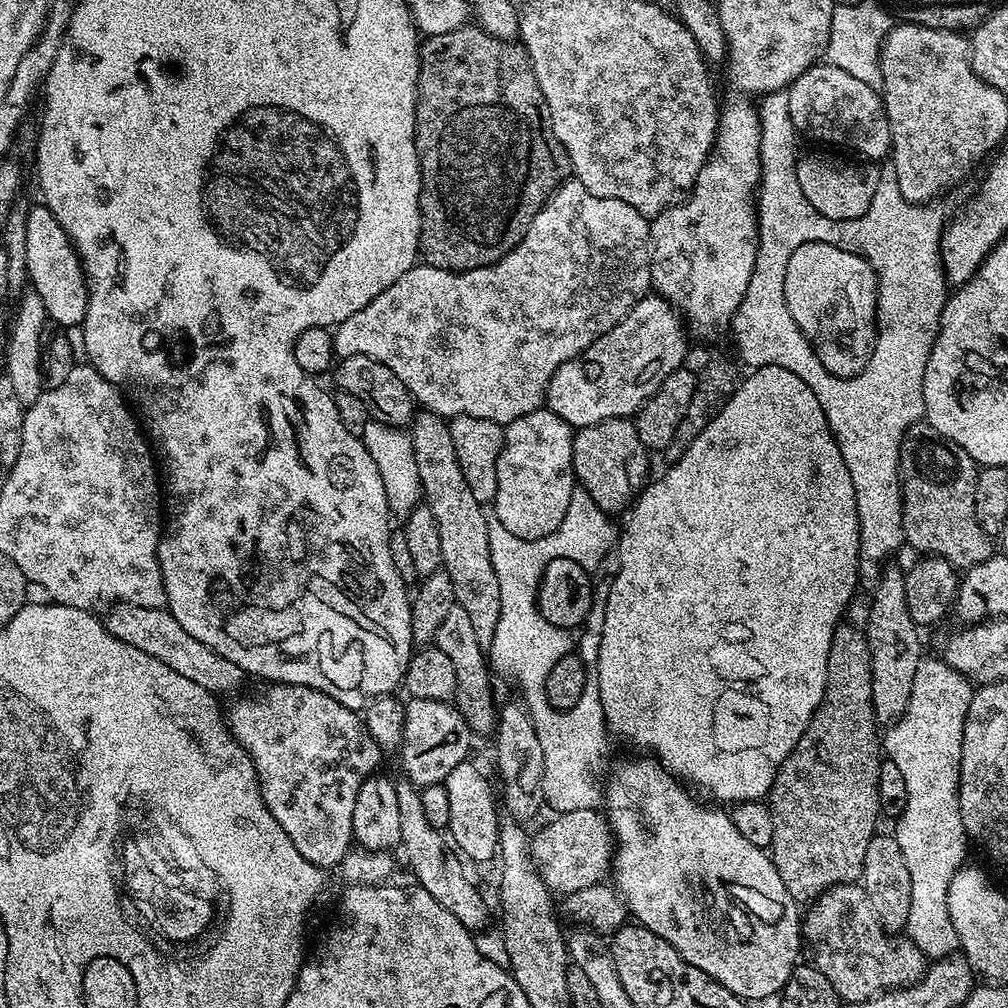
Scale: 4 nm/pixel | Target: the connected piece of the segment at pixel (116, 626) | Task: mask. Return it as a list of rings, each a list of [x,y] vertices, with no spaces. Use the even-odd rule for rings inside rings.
[[[116,602],[108,610],[108,617],[103,617],[102,623],[109,634],[126,642],[126,646],[134,646],[134,650],[142,650],[142,654],[150,654],[150,658],[158,658],[158,662],[166,662],[170,670],[182,674],[182,678],[190,678],[190,682],[202,686],[202,690],[223,698],[227,692],[238,691],[246,681],[246,673],[234,666],[234,662],[222,658],[222,654],[198,642],[198,638],[186,634],[178,618],[174,618],[167,607],[150,608]]]

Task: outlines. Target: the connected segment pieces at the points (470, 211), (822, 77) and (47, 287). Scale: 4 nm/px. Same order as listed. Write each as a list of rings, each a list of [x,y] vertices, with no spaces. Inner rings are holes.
[[[465,26],[450,34],[429,36],[420,45],[420,73],[416,87],[416,149],[420,159],[420,251],[423,263],[451,272],[465,272],[497,264],[530,230],[530,222],[544,208],[552,193],[569,179],[572,171],[570,158],[562,142],[555,137],[552,122],[548,118],[546,98],[523,44],[510,40],[499,40],[479,26]]]
[[[817,62],[792,81],[786,91],[790,98],[790,118],[801,137],[849,148],[868,162],[880,162],[891,153],[890,122],[881,93],[854,78],[854,74],[846,74],[846,70],[827,62]]]
[[[36,202],[36,205],[33,203],[28,209],[28,217],[26,218],[26,266],[28,267],[28,284],[30,285],[31,291],[36,292],[38,298],[42,300],[47,319],[63,329],[83,325],[84,319],[86,318],[86,306],[88,305],[88,280],[84,276],[83,266],[80,265],[80,255],[76,253],[76,246],[66,234],[66,230],[62,230],[58,218],[54,218],[52,211],[42,202]]]

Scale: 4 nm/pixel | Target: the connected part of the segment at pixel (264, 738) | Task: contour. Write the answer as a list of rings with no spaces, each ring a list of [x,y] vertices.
[[[272,682],[257,700],[236,704],[227,709],[226,723],[232,737],[250,754],[256,777],[260,779],[260,793],[274,814],[274,822],[286,830],[298,854],[304,860],[325,870],[335,869],[353,847],[352,811],[362,782],[377,771],[382,749],[368,732],[359,711],[334,702],[327,692],[297,684]]]

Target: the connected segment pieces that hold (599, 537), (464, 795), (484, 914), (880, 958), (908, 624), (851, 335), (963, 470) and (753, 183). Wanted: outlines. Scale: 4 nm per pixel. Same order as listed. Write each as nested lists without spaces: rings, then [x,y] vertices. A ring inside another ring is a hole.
[[[577,486],[572,489],[566,518],[562,518],[558,530],[537,540],[523,540],[510,534],[510,530],[506,530],[506,526],[495,518],[488,521],[490,562],[494,562],[494,574],[498,574],[500,617],[498,630],[494,630],[494,642],[486,654],[491,671],[497,677],[513,680],[524,695],[521,696],[522,702],[528,707],[534,722],[534,734],[538,734],[538,742],[542,745],[544,802],[556,814],[601,807],[602,792],[598,784],[596,788],[596,771],[604,764],[606,725],[603,712],[593,715],[589,709],[575,707],[560,711],[547,700],[544,693],[547,675],[563,655],[573,651],[574,636],[569,629],[554,626],[542,618],[540,607],[536,604],[536,592],[540,589],[540,579],[546,566],[554,562],[554,558],[570,558],[589,570],[595,569],[595,564],[611,548],[613,551],[618,540],[617,525],[615,528],[608,520],[611,519],[601,510],[598,502],[590,498],[586,489]]]
[[[473,762],[454,766],[444,780],[444,788],[450,802],[450,818],[446,827],[451,843],[469,861],[488,860],[497,855],[500,847],[501,813],[498,811],[498,796],[492,793],[492,784],[484,777],[484,772]],[[496,808],[497,812],[496,813]],[[468,856],[469,857],[468,857]]]
[[[400,778],[395,781],[395,786],[402,833],[399,847],[404,848],[404,856],[416,875],[415,883],[424,888],[426,894],[430,894],[430,898],[438,902],[438,906],[450,910],[450,914],[454,914],[454,918],[458,918],[458,922],[462,922],[462,926],[466,926],[469,932],[479,933],[479,928],[488,924],[488,904],[484,901],[483,894],[476,889],[475,882],[464,873],[465,861],[461,853],[449,843],[445,833],[431,825],[426,818],[422,792],[418,785],[407,778]]]
[[[860,882],[834,886],[807,905],[802,916],[802,940],[806,952],[812,955],[811,963],[830,978],[830,986],[838,990],[841,1001],[848,1006],[894,988],[909,988],[926,971],[922,950],[903,935],[890,935],[884,929]]]
[[[885,567],[880,573],[880,585],[872,592],[870,622],[866,629],[870,646],[870,670],[872,671],[872,701],[877,725],[891,726],[899,720],[910,702],[910,690],[914,690],[914,674],[922,659],[920,634],[922,628],[910,616],[906,604],[905,569]]]
[[[832,242],[832,254],[846,254],[848,268],[864,268],[866,270],[864,274],[868,274],[868,278],[874,278],[874,292],[870,294],[870,296],[874,296],[874,300],[872,300],[874,306],[872,306],[870,320],[866,322],[866,330],[862,328],[862,324],[856,324],[854,290],[842,290],[842,288],[846,288],[846,286],[842,286],[842,280],[822,280],[824,276],[818,276],[818,268],[812,268],[812,264],[818,260],[812,260],[812,258],[804,260],[800,264],[810,264],[810,266],[798,266],[798,268],[796,266],[792,268],[792,260],[790,260],[790,266],[786,268],[786,274],[790,272],[790,276],[786,276],[786,294],[788,294],[792,314],[796,316],[800,326],[804,326],[804,330],[818,342],[820,358],[816,362],[822,368],[822,372],[852,374],[852,372],[860,370],[864,362],[870,362],[870,354],[880,344],[880,338],[882,338],[880,274],[876,270],[876,266],[872,264],[868,252],[858,250],[858,246],[852,246],[852,242],[850,242],[850,248],[844,248],[842,244]]]
[[[917,422],[911,424],[904,432],[902,438],[902,446],[900,447],[900,493],[904,495],[904,544],[912,547],[916,554],[927,556],[940,556],[946,562],[953,565],[957,570],[967,570],[989,560],[994,555],[993,537],[986,534],[986,530],[982,530],[982,526],[976,517],[974,510],[974,490],[976,489],[976,474],[978,465],[974,458],[970,458],[970,454],[966,454],[966,450],[962,450],[962,446],[958,446],[954,442],[950,442],[942,434],[938,434],[938,430],[934,430],[934,426],[930,426],[926,422]]]
[[[732,100],[728,105],[721,107],[716,121],[716,141],[711,155],[701,166],[697,176],[696,184],[693,186],[690,195],[683,202],[672,204],[671,207],[651,217],[652,226],[652,288],[655,295],[661,296],[665,302],[672,305],[681,317],[686,321],[687,327],[692,328],[700,336],[712,336],[719,328],[727,329],[732,322],[732,315],[738,310],[746,290],[750,286],[750,278],[754,274],[754,262],[760,245],[760,227],[756,221],[756,197],[760,186],[760,114],[755,107],[752,108],[744,100]]]

